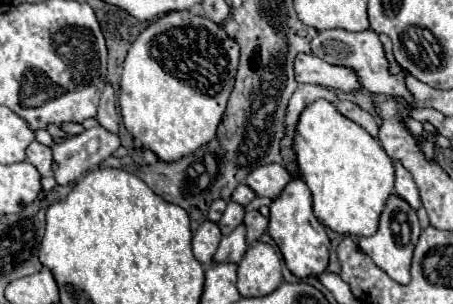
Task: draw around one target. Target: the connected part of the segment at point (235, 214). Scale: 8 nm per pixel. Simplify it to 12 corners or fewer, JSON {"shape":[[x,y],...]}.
{"shape":[[227,202],[227,210],[217,222],[221,234],[233,232],[245,216],[245,208]]}

